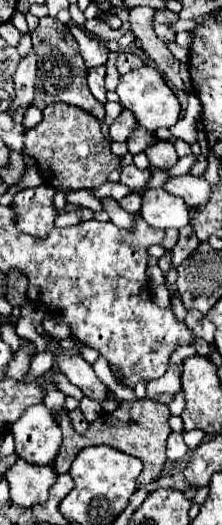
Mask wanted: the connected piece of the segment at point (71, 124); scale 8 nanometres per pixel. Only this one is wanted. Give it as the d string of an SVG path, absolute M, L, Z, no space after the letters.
M53 102L43 108L43 120L25 134L25 154L37 160L43 182L61 192L99 188L121 162L121 158L109 150L99 120L65 102Z

